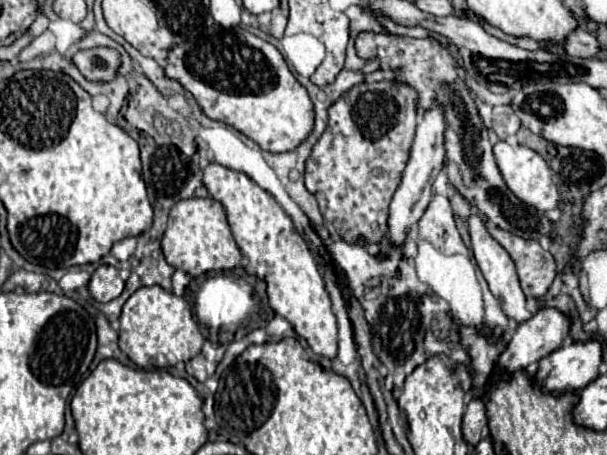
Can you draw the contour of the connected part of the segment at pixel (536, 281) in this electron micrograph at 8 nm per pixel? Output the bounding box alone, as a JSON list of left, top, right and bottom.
[486,220,556,300]

